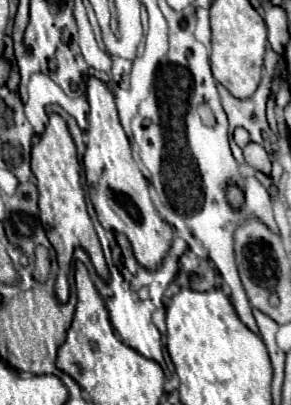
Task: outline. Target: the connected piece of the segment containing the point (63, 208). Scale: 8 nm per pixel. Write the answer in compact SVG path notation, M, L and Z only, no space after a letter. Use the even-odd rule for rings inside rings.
M58 113L50 115L48 125L46 125L44 133L40 135L38 143L32 145L32 173L36 177L36 187L38 187L38 195L40 195L40 199L38 199L40 221L46 231L48 241L56 249L58 267L60 267L58 279L56 279L56 295L62 303L66 303L68 301L66 263L70 263L74 247L86 249L86 253L90 255L90 259L102 279L106 279L106 261L104 261L104 253L102 253L98 235L94 231L94 225L90 221L90 215L86 209L86 199L84 199L84 191L80 185L80 163L76 159L76 147L68 133L66 121Z

